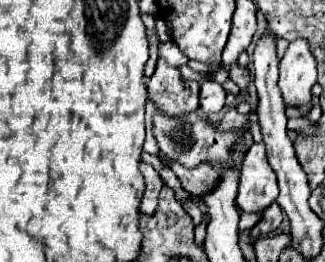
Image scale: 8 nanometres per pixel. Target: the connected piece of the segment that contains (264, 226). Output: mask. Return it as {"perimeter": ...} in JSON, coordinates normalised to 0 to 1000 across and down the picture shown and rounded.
{"perimeter":[[[840,771],[828,794],[815,794],[809,832],[803,832],[803,847],[772,878],[772,901],[791,908],[791,901],[797,901],[797,878],[803,878],[803,893],[846,885],[846,878],[865,863],[865,847],[871,847],[871,802],[858,794],[852,771]]]}

